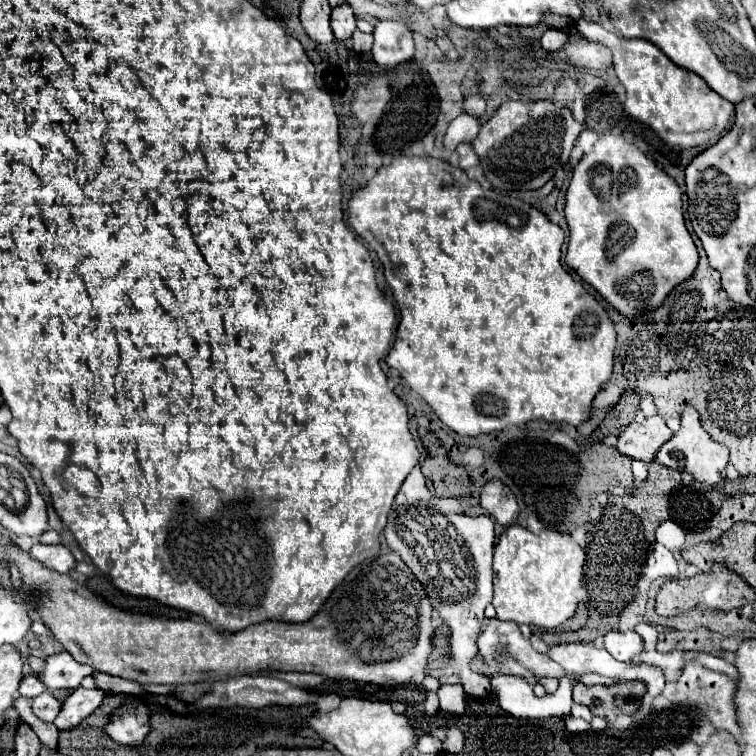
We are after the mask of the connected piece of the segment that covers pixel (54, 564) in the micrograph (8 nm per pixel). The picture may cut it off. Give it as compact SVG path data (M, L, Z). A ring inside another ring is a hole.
M34 544L30 548L30 558L38 560L46 568L58 572L58 574L68 574L70 570L76 568L76 560L72 552L66 546L46 546L46 544Z

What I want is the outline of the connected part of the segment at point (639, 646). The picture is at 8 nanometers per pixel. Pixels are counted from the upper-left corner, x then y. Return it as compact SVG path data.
M608 632L604 634L606 650L620 662L630 662L634 656L642 654L644 642L636 632Z

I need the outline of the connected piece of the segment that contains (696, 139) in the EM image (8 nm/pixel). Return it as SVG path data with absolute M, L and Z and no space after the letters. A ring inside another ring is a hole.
M588 14L578 18L576 28L586 40L604 44L612 50L616 76L626 88L626 112L632 118L648 124L670 146L678 144L682 148L706 148L716 144L716 140L720 140L722 134L730 128L734 104L716 94L698 74L674 64L652 42L646 42L642 38L626 40L616 32L600 26L598 22L590 22Z

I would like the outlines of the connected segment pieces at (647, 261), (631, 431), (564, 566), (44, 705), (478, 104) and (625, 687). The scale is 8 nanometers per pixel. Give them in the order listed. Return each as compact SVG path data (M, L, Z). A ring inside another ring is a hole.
M600 136L592 152L584 154L576 164L566 192L566 220L570 228L566 264L628 318L658 306L666 294L676 284L690 278L698 266L698 250L684 224L678 184L638 150L636 144L622 136Z
M652 416L646 420L646 424L638 424L632 422L628 426L624 426L620 430L618 436L618 452L626 454L634 460L644 460L644 462L652 462L654 454L658 452L658 448L670 440L672 430L664 424L662 416Z
M512 524L508 526L502 534L500 534L500 540L494 544L494 608L496 608L496 618L498 620L512 620L512 622L518 622L518 624L534 624L538 628L556 628L560 624L564 624L576 610L576 604L588 597L587 589L585 586L585 564L586 553L574 540L570 534L566 532L556 532L556 530L542 530L538 534L530 532L528 528L522 528L518 524Z
M44 692L44 694L36 696L36 698L34 698L34 706L32 706L34 714L36 714L40 720L44 720L44 722L52 722L52 720L56 718L56 714L60 712L60 708L62 708L60 700L56 700L50 692Z
M470 94L466 98L466 102L464 102L464 108L466 108L468 114L480 118L484 114L484 110L486 110L486 100L484 100L482 94Z
M618 682L612 686L586 686L574 684L574 702L586 704L596 716L604 716L612 722L618 714L632 714L638 710L640 700L646 692L642 682Z

